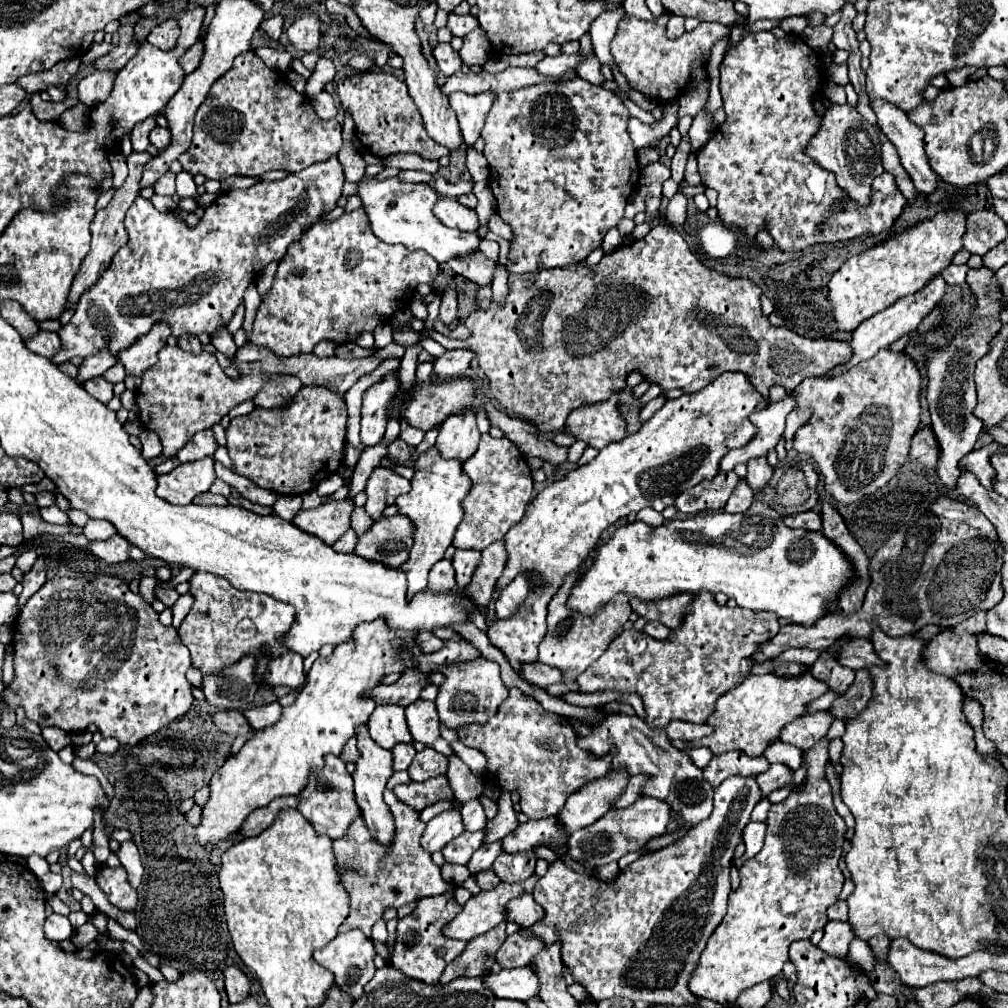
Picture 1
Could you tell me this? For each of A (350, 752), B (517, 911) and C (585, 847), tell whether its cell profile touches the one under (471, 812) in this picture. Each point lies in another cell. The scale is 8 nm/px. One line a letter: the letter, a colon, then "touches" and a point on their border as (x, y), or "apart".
A: apart
B: apart
C: apart

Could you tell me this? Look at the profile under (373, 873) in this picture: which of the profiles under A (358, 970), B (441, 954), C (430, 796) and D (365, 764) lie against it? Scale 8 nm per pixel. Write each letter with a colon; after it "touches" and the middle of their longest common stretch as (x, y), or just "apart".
A: touches (356, 928)
B: touches (435, 894)
C: touches (404, 802)
D: touches (394, 824)

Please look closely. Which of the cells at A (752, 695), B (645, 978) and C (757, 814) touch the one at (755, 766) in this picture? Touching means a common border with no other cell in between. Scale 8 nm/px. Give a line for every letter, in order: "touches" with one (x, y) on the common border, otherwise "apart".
A: touches (739, 750)
B: touches (733, 775)
C: apart

